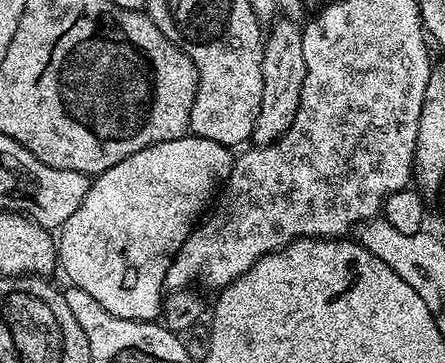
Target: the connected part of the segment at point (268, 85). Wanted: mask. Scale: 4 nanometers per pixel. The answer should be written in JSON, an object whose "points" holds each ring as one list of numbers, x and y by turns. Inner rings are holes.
{"points":[[292,19,277,20,271,26,273,29,267,30,264,39,262,107,258,111,258,119,250,138,251,144,256,147,272,145,282,135,286,135,294,123,294,115,298,115,302,83,306,79,306,59,302,59,301,26,288,20]]}

